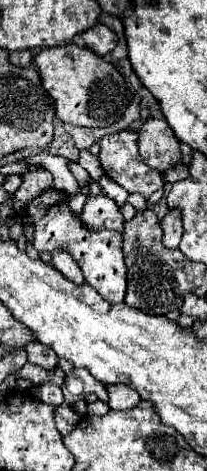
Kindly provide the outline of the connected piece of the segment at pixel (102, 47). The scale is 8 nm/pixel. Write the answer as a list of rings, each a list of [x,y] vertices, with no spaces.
[[[101,23],[93,25],[91,29],[87,29],[87,31],[83,33],[83,39],[85,39],[85,45],[87,45],[91,51],[95,51],[97,55],[101,55],[101,57],[107,55],[107,53],[111,53],[111,51],[115,49],[115,45],[117,45],[115,33],[113,33],[109,27],[101,25]]]

